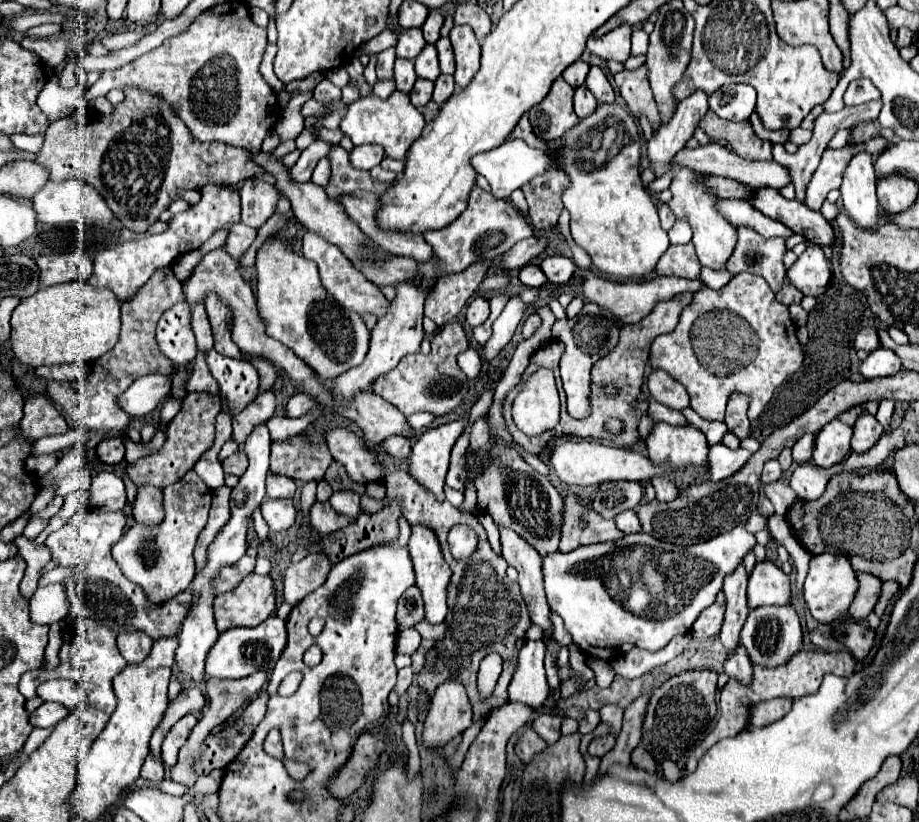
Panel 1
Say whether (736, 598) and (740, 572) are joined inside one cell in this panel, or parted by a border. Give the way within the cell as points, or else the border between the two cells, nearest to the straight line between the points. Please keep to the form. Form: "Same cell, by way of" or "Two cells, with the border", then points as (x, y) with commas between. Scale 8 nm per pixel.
Same cell, by way of (734, 594)

